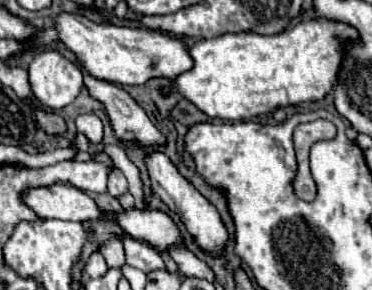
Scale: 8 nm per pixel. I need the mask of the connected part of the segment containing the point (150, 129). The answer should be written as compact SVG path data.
M55 41L53 47L59 49L61 55L65 55L67 59L71 59L71 61L83 71L83 75L85 75L85 87L87 87L89 95L91 95L93 99L97 99L99 103L105 105L105 111L107 111L107 115L109 115L109 119L111 119L111 125L113 125L113 131L115 131L115 135L117 135L119 139L137 141L141 147L151 147L151 149L157 149L159 145L165 143L165 137L155 129L155 125L149 121L149 117L145 115L145 111L139 107L139 103L137 103L125 89L121 89L121 87L115 85L115 83L109 83L109 81L103 81L103 79L95 79L93 75L89 75L89 73L85 71L85 67L79 63L77 55L75 55L73 51L67 51L67 47L63 47L63 43Z

